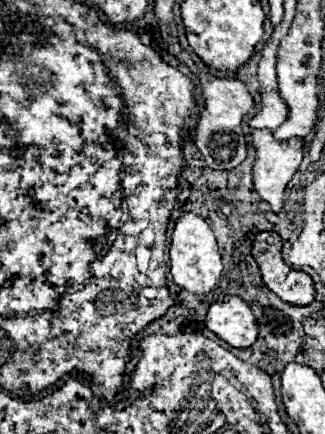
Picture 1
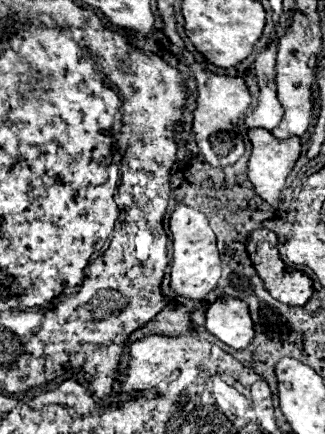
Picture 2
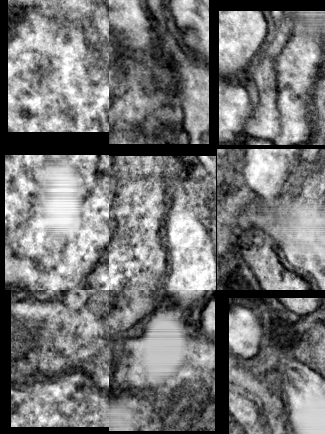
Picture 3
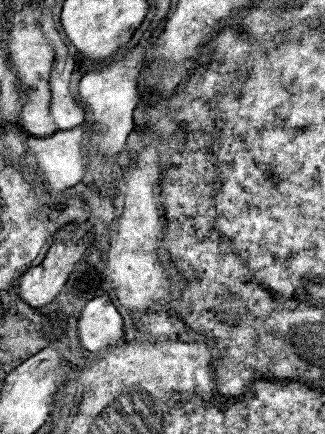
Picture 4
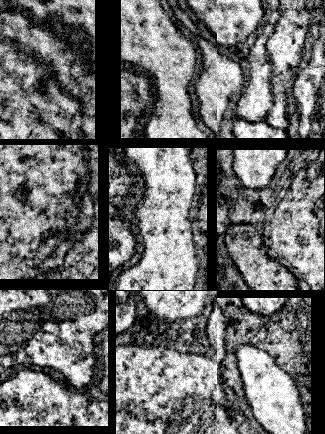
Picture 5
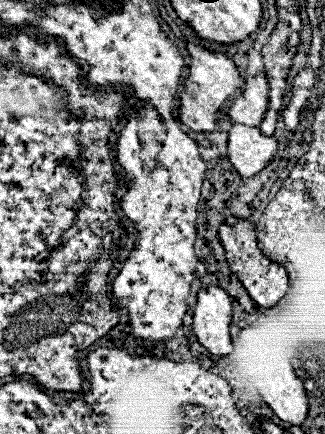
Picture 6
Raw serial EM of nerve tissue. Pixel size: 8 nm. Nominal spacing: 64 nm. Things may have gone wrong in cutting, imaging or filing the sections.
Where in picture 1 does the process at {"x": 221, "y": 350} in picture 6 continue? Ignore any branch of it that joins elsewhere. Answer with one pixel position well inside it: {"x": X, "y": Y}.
{"x": 231, "y": 319}

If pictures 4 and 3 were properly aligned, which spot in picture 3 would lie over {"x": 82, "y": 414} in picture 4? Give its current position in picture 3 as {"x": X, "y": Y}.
{"x": 254, "y": 422}

